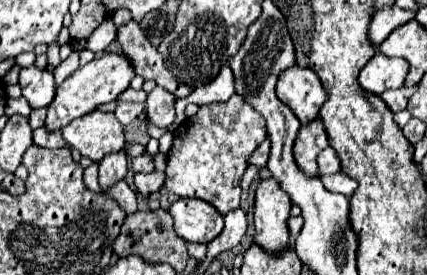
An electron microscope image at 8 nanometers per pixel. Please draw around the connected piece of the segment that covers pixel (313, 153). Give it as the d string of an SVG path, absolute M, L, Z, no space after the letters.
M320 120L310 122L308 126L302 126L298 132L298 138L294 142L294 160L306 174L318 176L318 164L316 156L328 146L328 136L324 130L324 124Z

